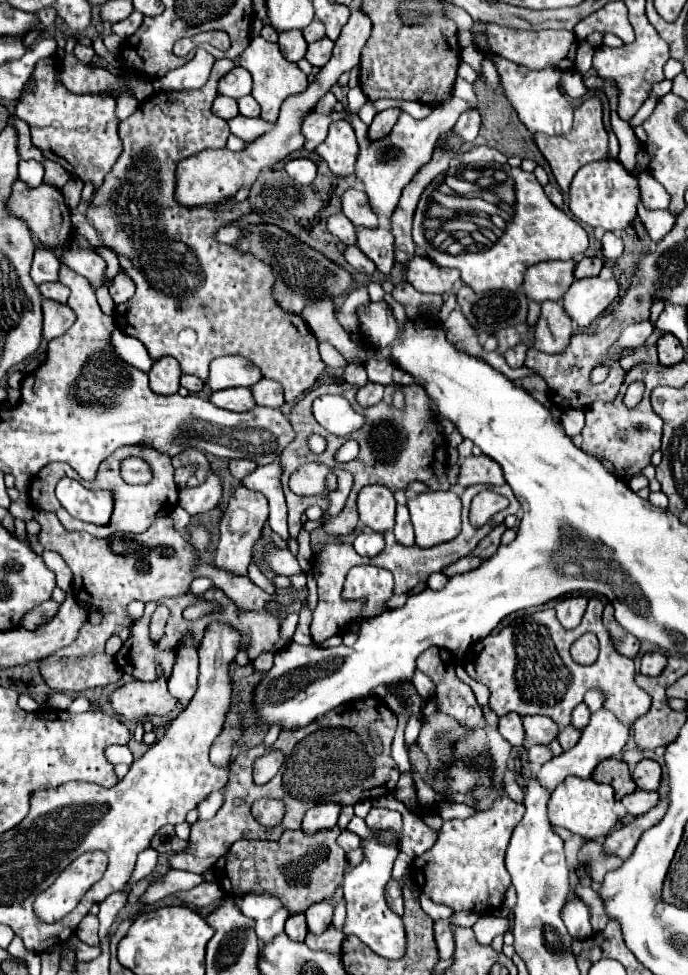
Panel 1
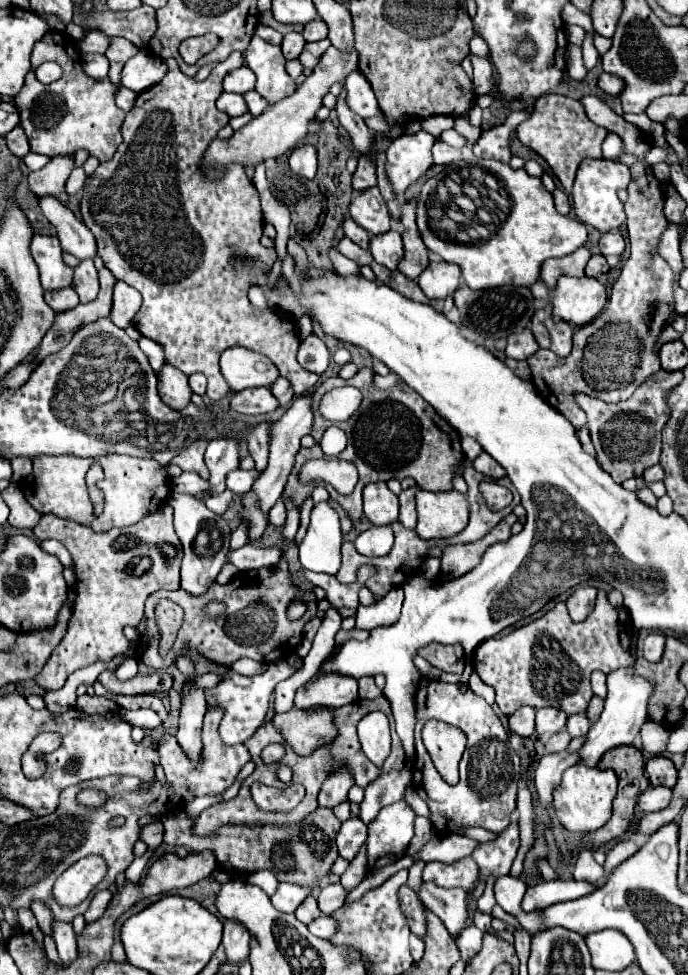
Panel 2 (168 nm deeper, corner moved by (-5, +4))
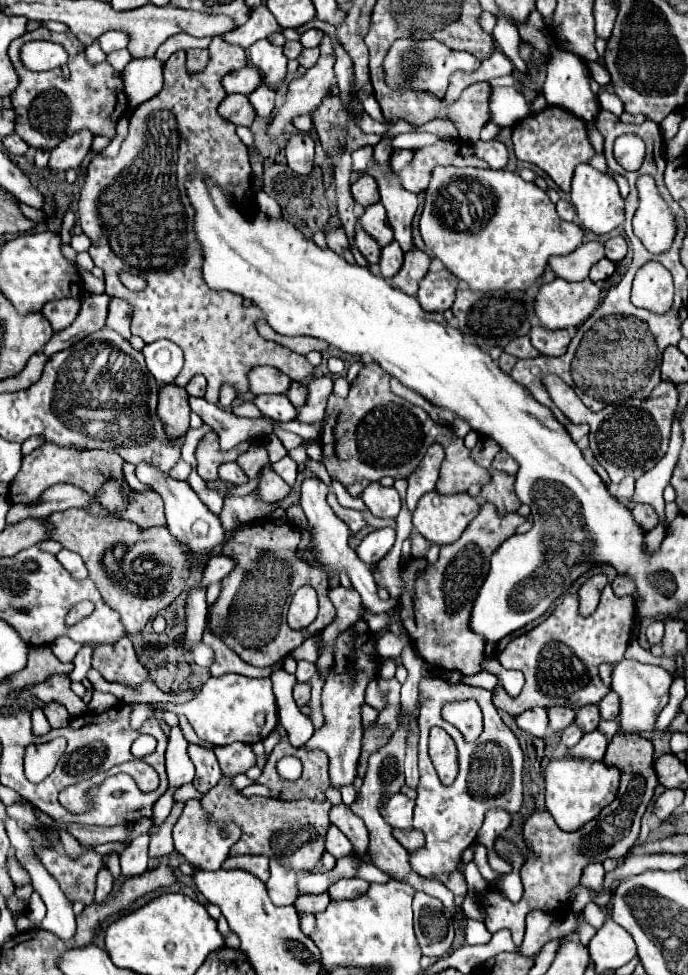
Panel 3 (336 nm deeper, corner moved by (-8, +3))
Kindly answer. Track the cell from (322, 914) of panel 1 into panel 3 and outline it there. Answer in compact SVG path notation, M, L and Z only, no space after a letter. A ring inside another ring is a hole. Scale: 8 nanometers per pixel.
M353 877L353 879L341 879L341 881L333 883L329 887L329 895L335 901L339 901L339 899L355 899L355 897L361 897L363 893L367 893L367 889L369 889L369 883L365 879Z

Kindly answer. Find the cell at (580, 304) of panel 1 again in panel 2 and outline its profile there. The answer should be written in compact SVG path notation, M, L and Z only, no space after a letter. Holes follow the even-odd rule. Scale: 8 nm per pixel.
M560 276L552 292L554 316L572 322L576 326L586 326L594 320L606 306L608 292L596 278L570 278Z

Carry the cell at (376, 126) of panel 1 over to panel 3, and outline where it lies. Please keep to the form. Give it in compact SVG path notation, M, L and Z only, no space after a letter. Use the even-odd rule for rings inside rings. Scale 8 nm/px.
M361 175L353 185L351 185L351 193L353 199L361 205L361 207L369 207L373 203L379 201L379 191L377 191L377 181L373 177Z

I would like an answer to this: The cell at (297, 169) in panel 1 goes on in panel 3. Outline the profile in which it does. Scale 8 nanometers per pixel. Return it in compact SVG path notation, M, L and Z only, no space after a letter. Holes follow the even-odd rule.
M297 133L287 141L285 157L287 165L295 173L309 175L313 171L313 155L315 155L315 143L309 133Z

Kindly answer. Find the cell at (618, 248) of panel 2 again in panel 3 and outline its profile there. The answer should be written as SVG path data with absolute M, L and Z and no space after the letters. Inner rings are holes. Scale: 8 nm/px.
M615 235L611 237L607 243L605 243L605 253L607 253L607 259L611 261L621 261L625 255L627 255L627 239L623 235Z

